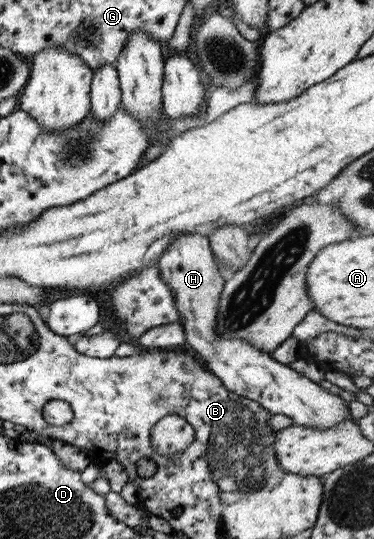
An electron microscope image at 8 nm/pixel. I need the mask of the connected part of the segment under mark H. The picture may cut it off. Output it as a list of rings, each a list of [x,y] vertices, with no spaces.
[[[181,233],[159,257],[160,277],[171,289],[184,327],[185,341],[191,345],[206,368],[222,381],[227,391],[256,401],[274,414],[292,419],[292,425],[310,428],[333,428],[352,418],[348,403],[340,395],[325,391],[318,383],[278,362],[272,353],[262,351],[240,338],[227,338],[216,331],[220,294],[224,289],[223,274],[211,250],[207,236]]]

